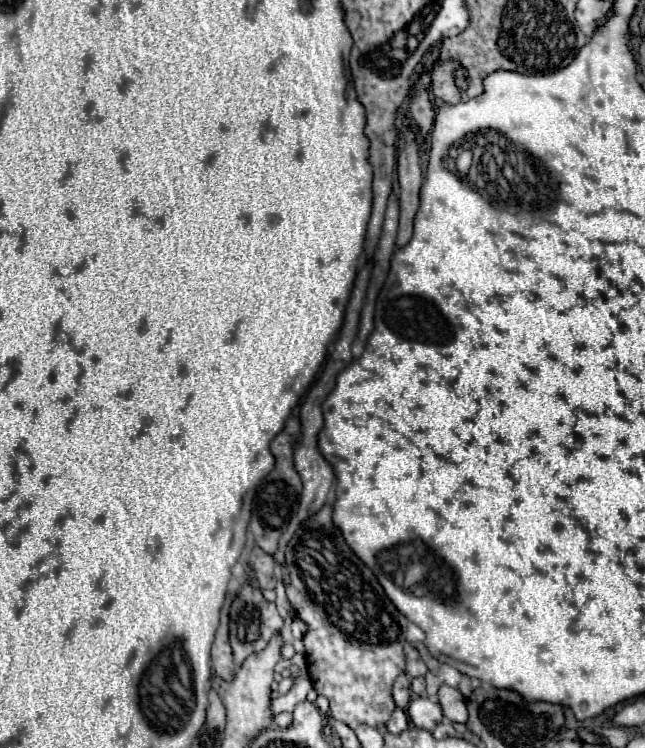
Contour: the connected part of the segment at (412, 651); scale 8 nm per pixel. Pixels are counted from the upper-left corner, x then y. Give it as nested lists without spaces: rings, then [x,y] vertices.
[[[406,644],[406,674],[410,678],[416,678],[416,676],[424,676],[428,672],[426,664],[422,662],[420,654],[416,648],[412,648],[410,644]]]

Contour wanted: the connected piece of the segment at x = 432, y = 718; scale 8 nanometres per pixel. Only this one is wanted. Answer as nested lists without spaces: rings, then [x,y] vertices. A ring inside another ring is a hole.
[[[416,696],[410,700],[408,716],[416,728],[424,728],[428,732],[432,732],[434,726],[438,726],[440,720],[444,718],[440,704],[422,696]]]

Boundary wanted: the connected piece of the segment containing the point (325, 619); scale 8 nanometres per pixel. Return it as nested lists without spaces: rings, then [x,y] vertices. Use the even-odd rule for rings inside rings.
[[[324,506],[320,512],[308,518],[294,534],[286,548],[286,570],[292,580],[286,590],[288,600],[296,610],[296,616],[308,626],[308,632],[304,634],[304,646],[310,680],[316,692],[328,698],[332,716],[348,724],[352,730],[360,724],[384,728],[396,708],[392,700],[392,684],[394,678],[404,672],[404,636],[408,620],[388,600],[372,570],[364,566],[344,542],[340,530],[332,524],[332,506]],[[304,540],[328,540],[330,548],[322,548],[320,556],[312,556],[314,550],[304,548]]]

